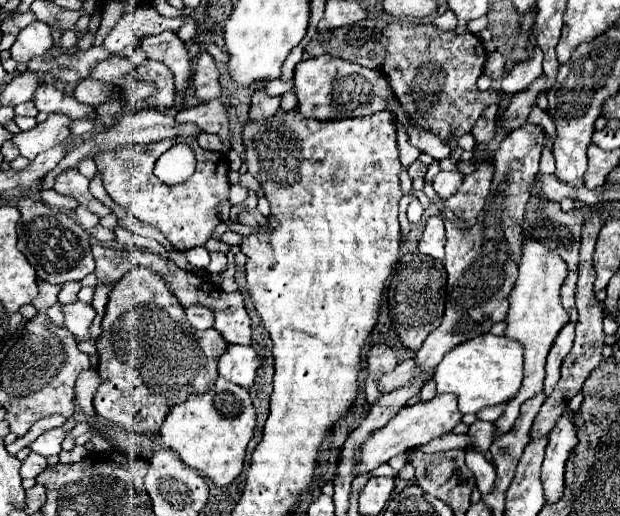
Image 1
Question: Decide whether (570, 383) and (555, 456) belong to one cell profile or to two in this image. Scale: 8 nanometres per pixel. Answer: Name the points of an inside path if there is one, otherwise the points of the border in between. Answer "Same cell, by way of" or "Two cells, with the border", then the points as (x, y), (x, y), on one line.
Two cells, with the border (548, 435), (551, 433), (551, 430), (553, 430), (555, 424), (557, 424), (559, 418), (565, 413), (565, 410), (568, 407)

